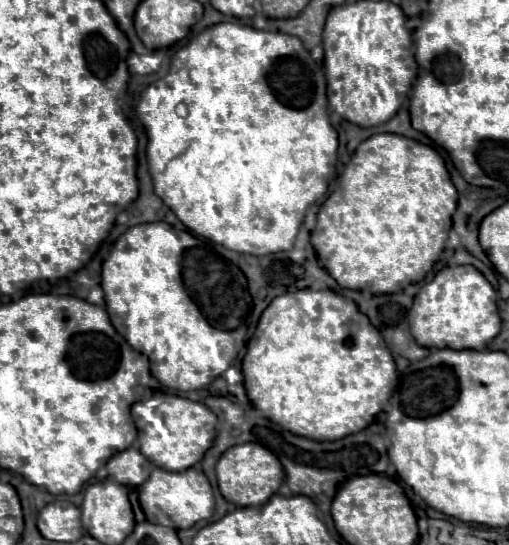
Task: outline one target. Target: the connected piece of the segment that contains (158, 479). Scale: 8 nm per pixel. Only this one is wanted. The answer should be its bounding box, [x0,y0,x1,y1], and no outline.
[138,468,214,528]

